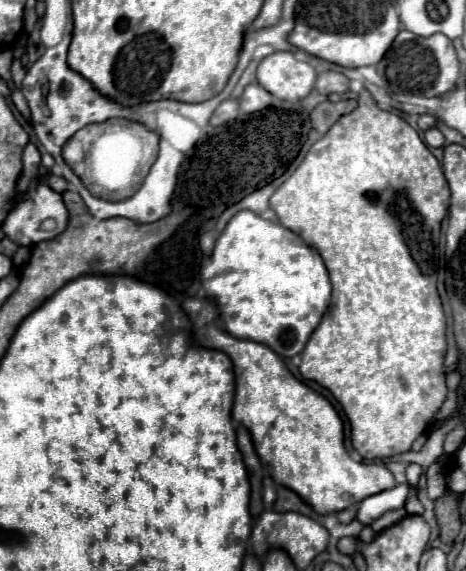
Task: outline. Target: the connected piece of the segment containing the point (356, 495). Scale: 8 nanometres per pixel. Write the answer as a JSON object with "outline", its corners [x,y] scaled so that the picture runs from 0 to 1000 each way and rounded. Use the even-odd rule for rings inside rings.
{"outline":[[[403,522],[391,539],[399,550],[421,546],[416,595],[433,606],[481,613],[498,627],[506,655],[498,729],[536,753],[545,785],[592,848],[627,855],[682,900],[730,897],[850,851],[828,816],[764,809],[747,799],[738,785],[738,743],[721,715],[691,690],[639,669],[588,613],[554,599],[502,592],[476,578],[459,525]]]}

